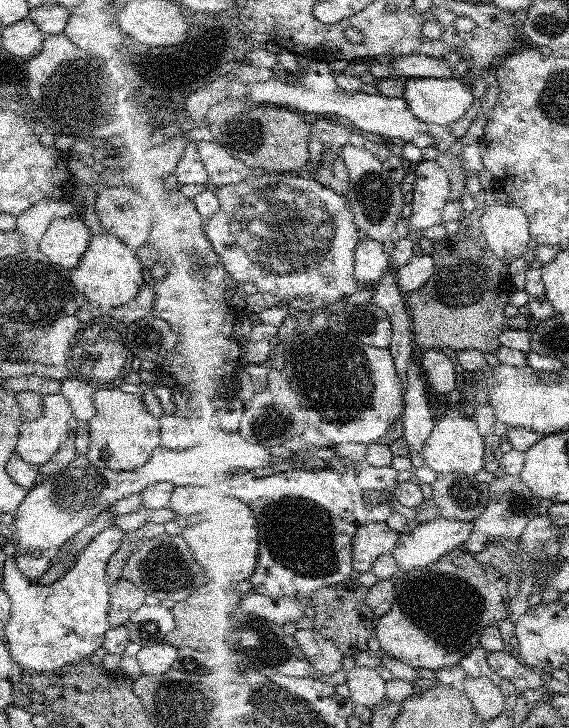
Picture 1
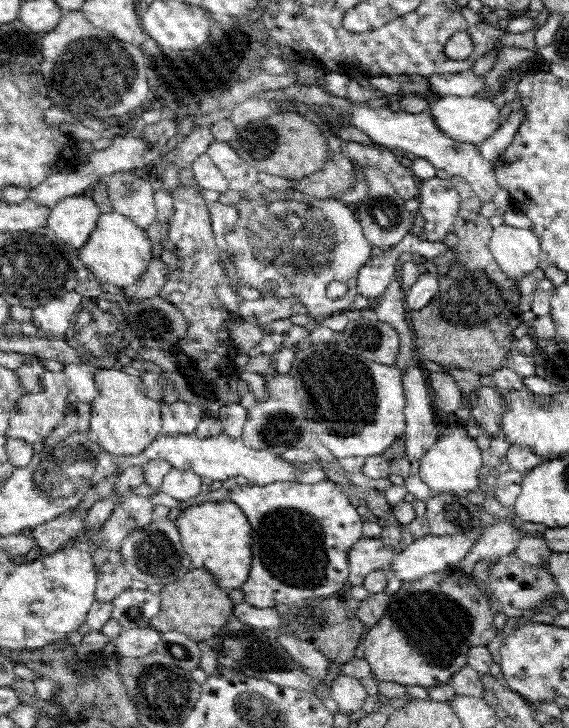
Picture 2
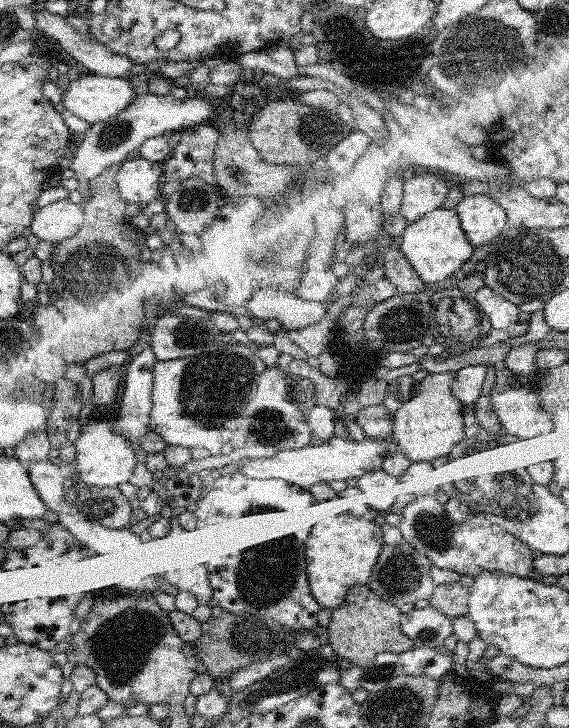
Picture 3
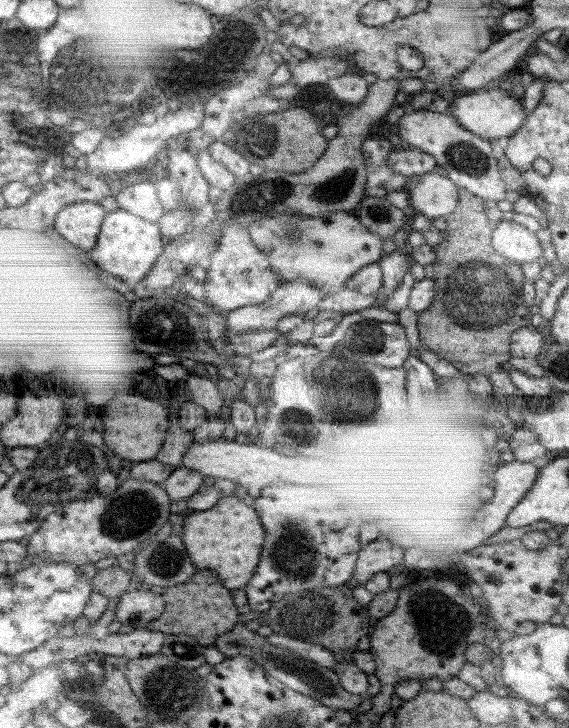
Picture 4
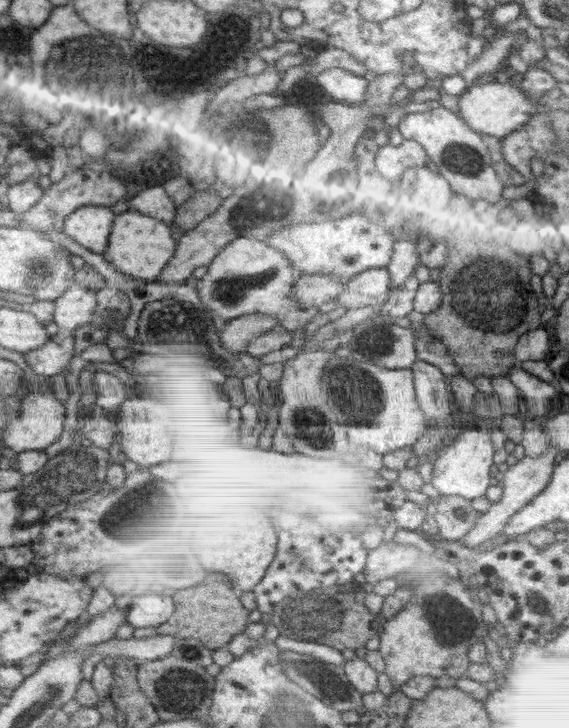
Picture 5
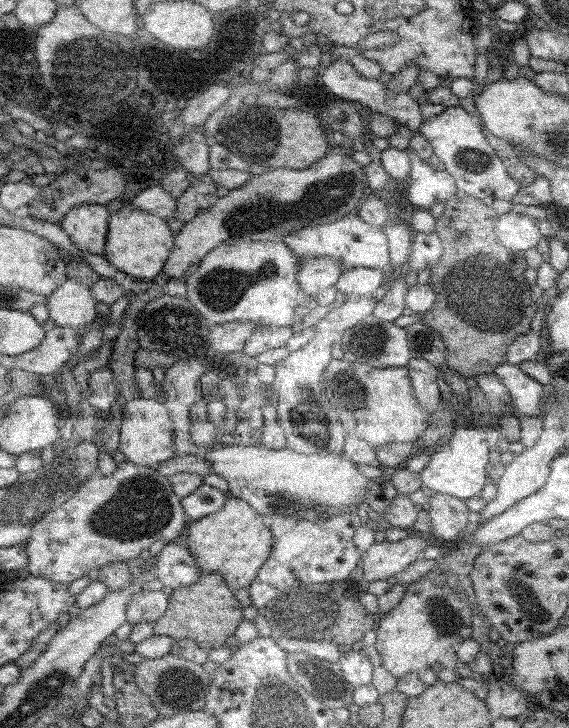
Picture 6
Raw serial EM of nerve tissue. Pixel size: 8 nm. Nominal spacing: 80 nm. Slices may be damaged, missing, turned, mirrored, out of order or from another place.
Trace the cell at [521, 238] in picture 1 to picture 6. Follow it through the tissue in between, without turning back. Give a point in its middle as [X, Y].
[517, 233]

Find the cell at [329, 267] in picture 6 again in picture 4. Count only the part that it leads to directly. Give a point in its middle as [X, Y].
[294, 298]

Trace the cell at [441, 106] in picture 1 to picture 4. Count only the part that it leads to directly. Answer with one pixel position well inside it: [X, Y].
[493, 115]

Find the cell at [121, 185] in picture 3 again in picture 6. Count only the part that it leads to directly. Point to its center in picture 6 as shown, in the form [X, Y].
[427, 186]

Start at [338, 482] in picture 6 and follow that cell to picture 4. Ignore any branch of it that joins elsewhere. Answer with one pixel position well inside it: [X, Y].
[255, 468]

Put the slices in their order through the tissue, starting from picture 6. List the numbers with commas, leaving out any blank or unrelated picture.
6, 5, 4, 3, 2, 1

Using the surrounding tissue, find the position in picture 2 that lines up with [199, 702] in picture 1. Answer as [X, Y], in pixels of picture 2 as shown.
[177, 687]

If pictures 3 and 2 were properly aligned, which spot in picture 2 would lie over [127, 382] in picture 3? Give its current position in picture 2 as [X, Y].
[430, 390]

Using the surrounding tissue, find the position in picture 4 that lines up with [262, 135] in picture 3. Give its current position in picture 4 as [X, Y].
[314, 147]

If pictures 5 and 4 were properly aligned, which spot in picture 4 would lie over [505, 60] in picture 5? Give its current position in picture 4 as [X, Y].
[512, 62]

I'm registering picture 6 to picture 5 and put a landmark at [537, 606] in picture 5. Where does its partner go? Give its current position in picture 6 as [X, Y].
[530, 604]

